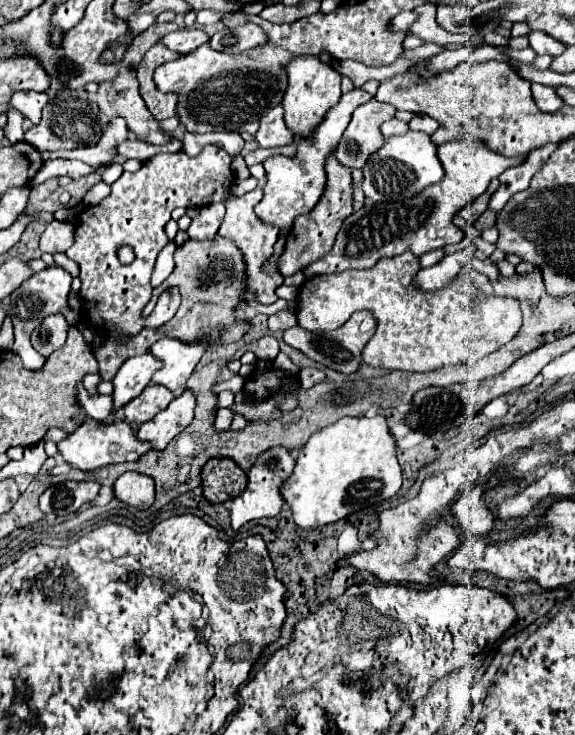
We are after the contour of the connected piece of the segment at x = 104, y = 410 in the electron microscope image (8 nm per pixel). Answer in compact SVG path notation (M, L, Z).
M80 386L78 396L80 396L80 402L82 402L82 406L84 406L84 410L86 410L86 414L90 418L106 420L106 418L112 416L112 412L114 412L114 398L112 398L112 394L108 394L108 396L102 396L102 394L86 396L84 386Z

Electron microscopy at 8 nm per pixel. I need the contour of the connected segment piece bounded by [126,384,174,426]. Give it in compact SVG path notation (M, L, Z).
M148 384L146 390L142 390L142 394L138 398L134 398L126 404L126 420L130 424L142 426L146 420L154 418L160 410L166 408L164 396L168 396L168 404L170 404L170 398L174 396L174 392L160 384Z

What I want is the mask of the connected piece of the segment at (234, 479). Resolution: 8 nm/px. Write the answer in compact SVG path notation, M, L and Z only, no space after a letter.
M210 458L202 470L204 496L212 504L236 498L246 484L246 472L232 458Z

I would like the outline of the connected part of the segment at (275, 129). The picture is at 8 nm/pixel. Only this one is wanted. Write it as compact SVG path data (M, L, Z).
M282 106L272 108L266 116L260 118L260 128L256 132L256 140L262 148L274 148L274 146L290 144L292 138L294 138L294 134L290 128L286 128Z

